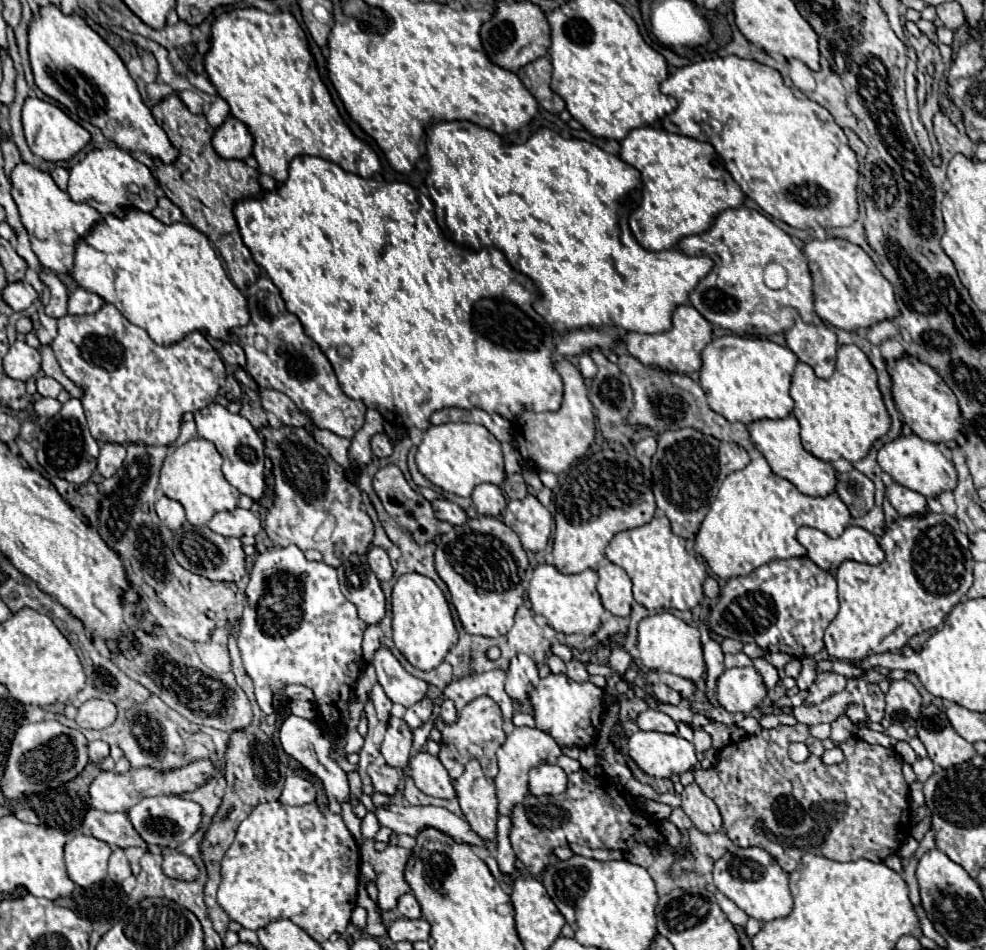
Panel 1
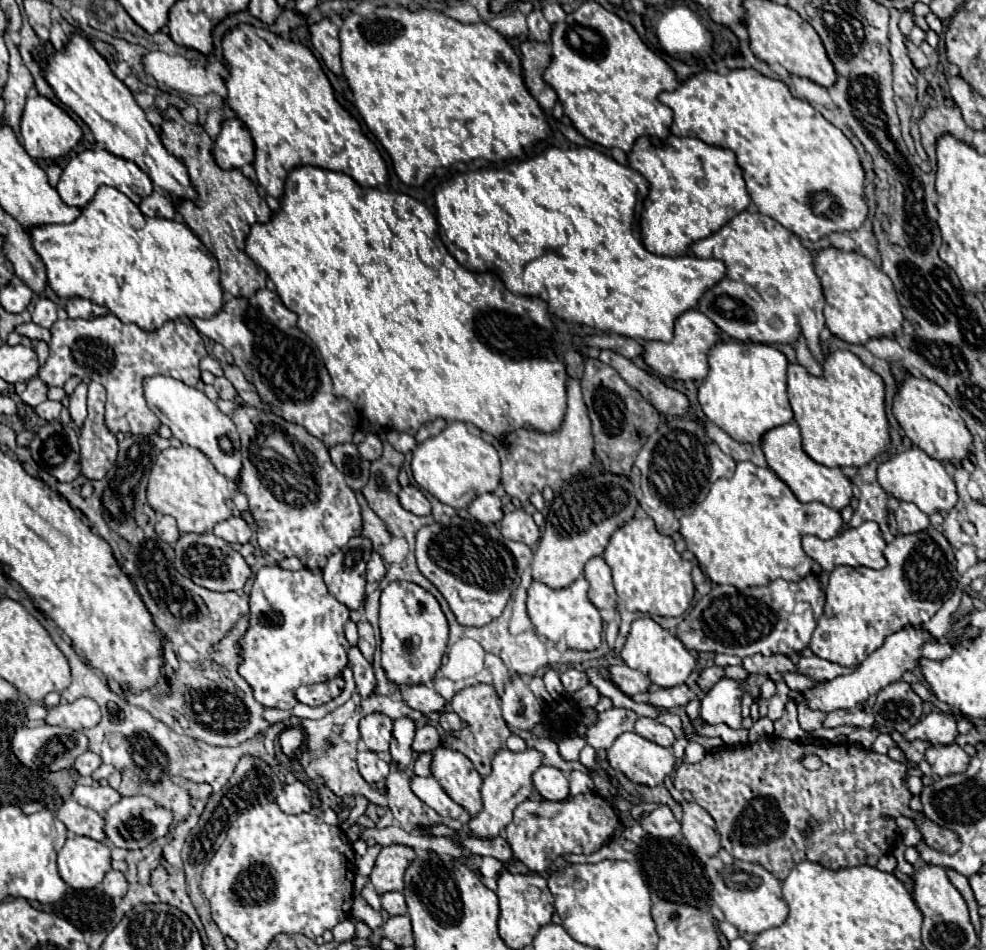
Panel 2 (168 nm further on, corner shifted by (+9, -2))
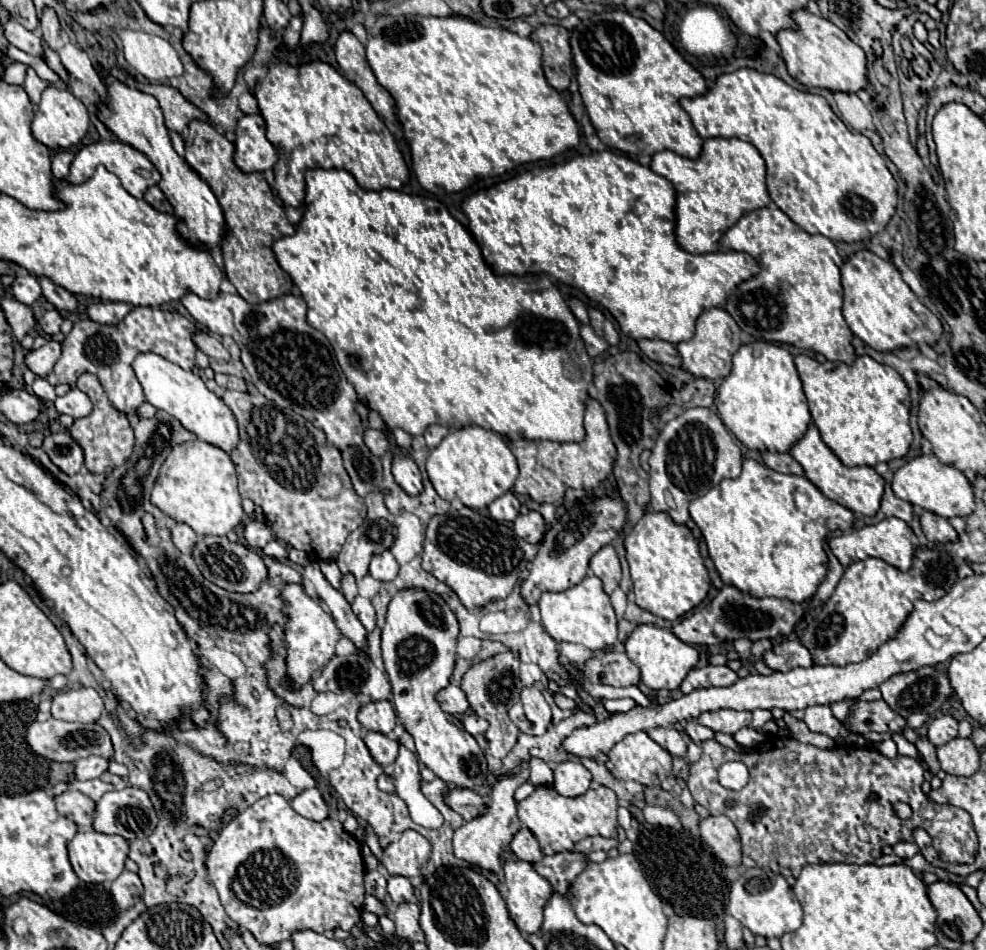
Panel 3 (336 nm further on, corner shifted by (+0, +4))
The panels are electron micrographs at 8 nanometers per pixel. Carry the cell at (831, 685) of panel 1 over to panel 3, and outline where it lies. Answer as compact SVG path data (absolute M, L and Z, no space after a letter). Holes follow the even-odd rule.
M816 705L812 709L806 709L802 721L812 733L824 733L832 739L836 739L842 729L842 723L832 715L832 709L828 705Z

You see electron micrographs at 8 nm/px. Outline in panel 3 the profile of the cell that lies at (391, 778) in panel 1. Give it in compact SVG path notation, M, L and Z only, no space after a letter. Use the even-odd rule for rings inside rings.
M368 733L364 737L364 743L366 743L370 755L374 757L374 761L378 765L382 765L384 769L390 767L398 757L398 741L392 741L382 733Z

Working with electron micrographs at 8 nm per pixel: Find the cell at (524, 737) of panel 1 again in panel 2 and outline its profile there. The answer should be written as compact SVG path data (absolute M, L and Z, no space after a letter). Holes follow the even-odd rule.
M501 749L493 759L493 771L481 785L481 801L483 809L473 815L467 823L467 829L477 839L491 839L497 837L513 819L513 809L529 797L533 791L531 775L541 767L541 753L535 749L525 749L521 753L511 753L509 749Z

